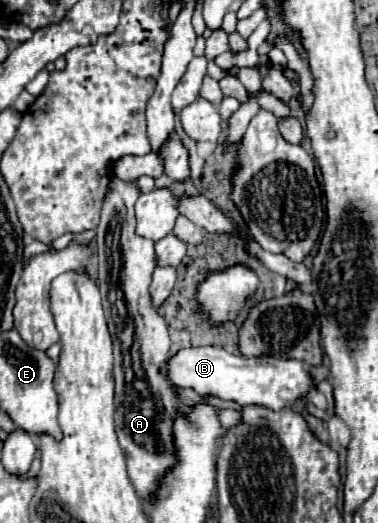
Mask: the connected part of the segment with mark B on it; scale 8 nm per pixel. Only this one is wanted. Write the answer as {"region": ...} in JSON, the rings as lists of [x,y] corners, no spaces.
{"region":[[[185,347],[179,349],[163,367],[171,383],[189,387],[199,395],[231,399],[239,405],[263,405],[279,411],[291,407],[295,401],[305,399],[313,389],[313,379],[303,361],[297,359],[271,359],[271,357],[239,357],[227,353],[223,347]]]}

